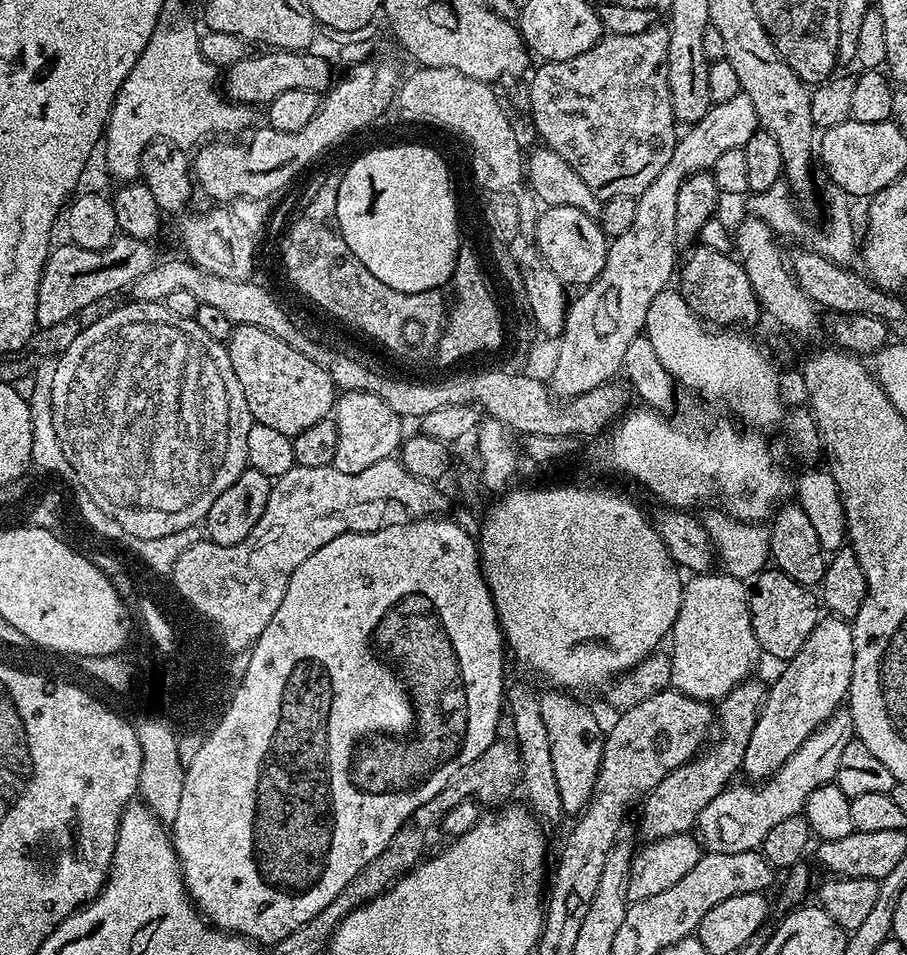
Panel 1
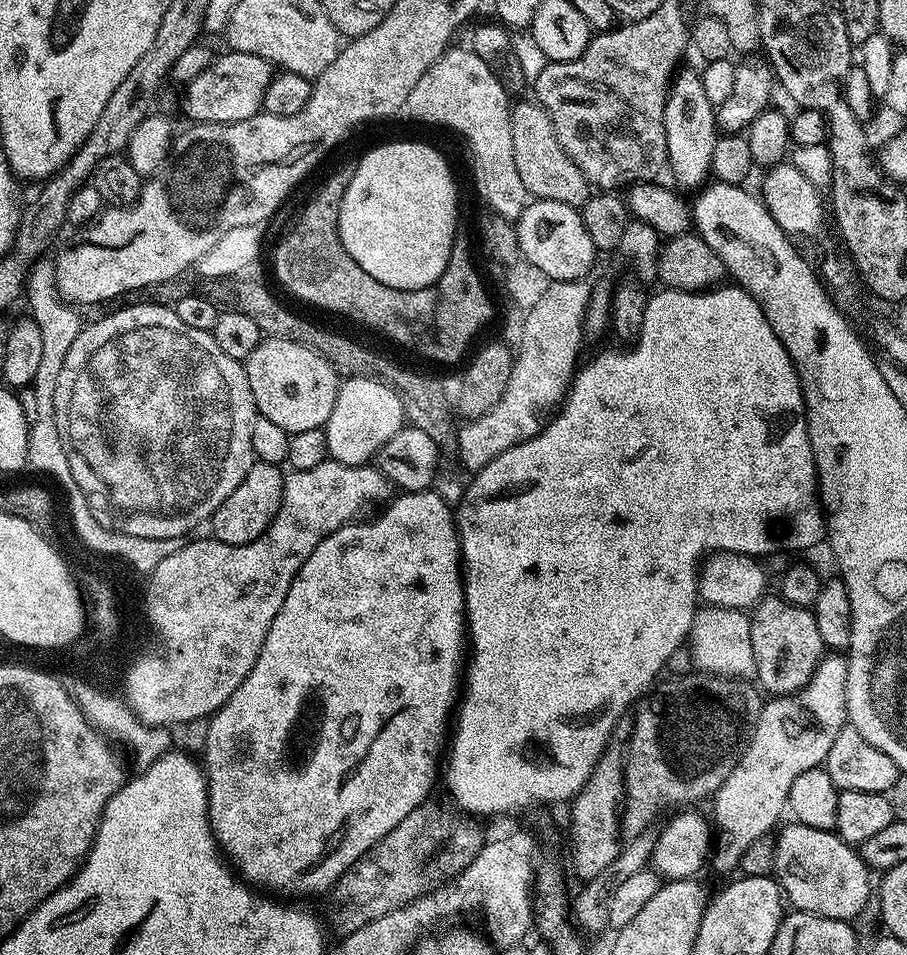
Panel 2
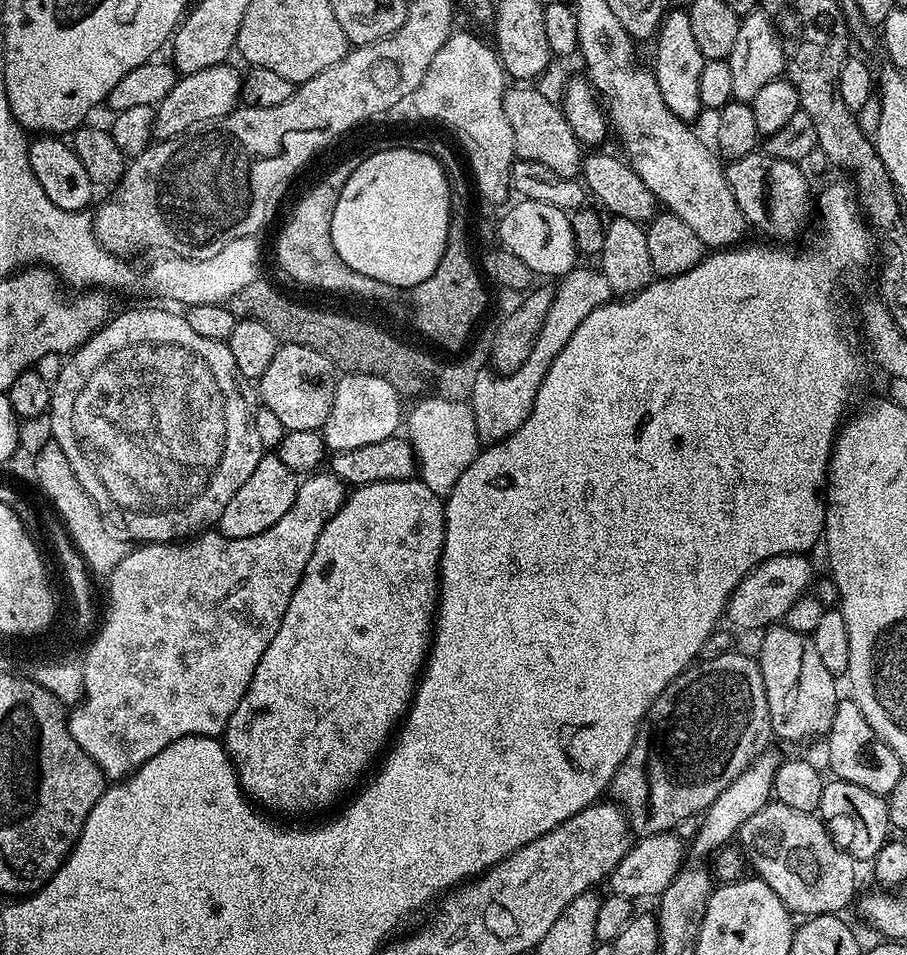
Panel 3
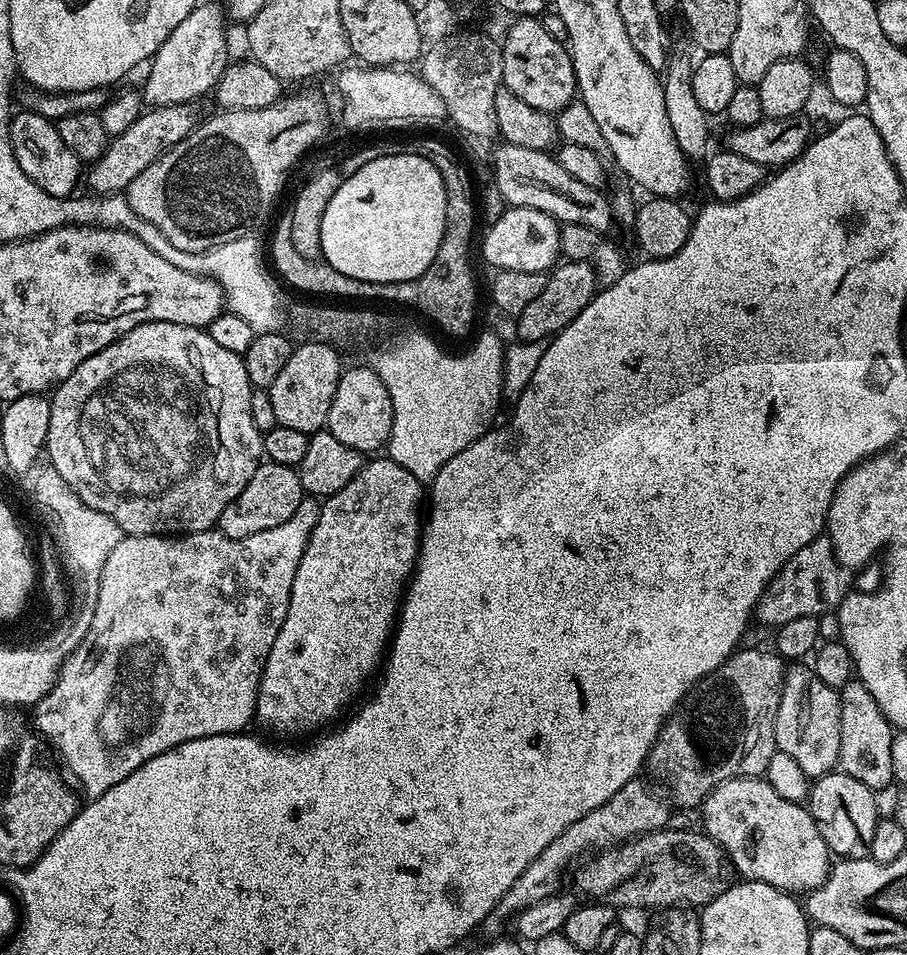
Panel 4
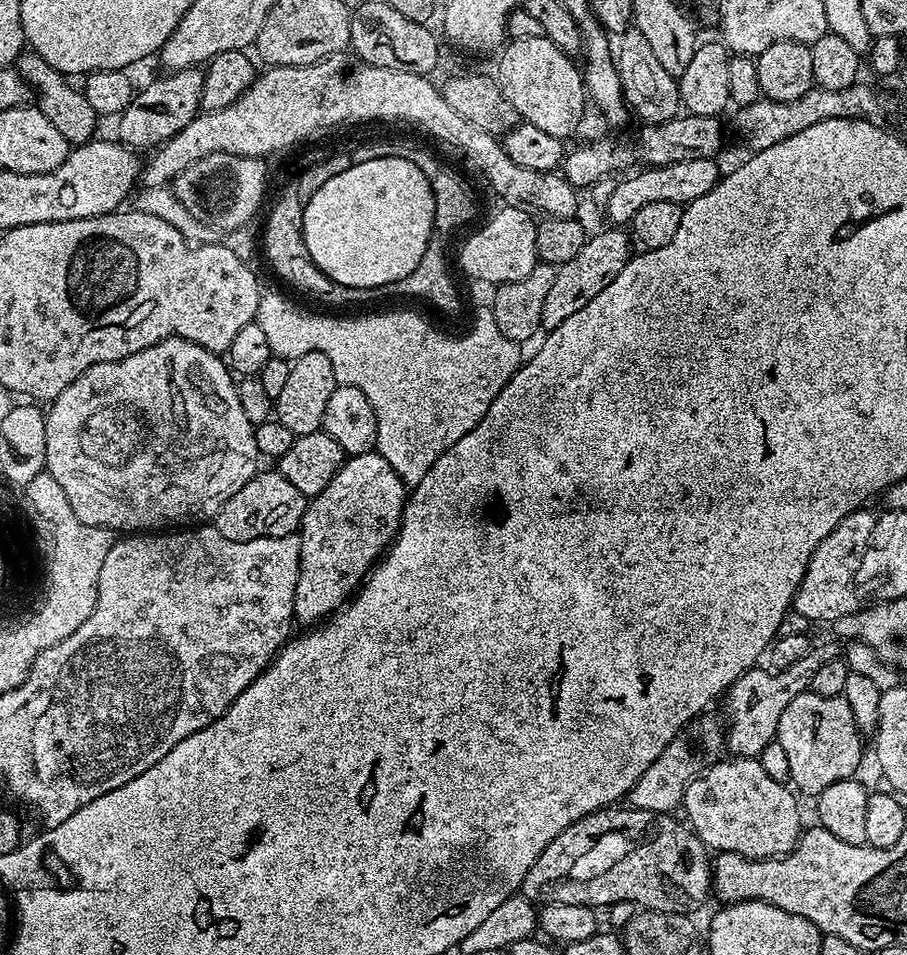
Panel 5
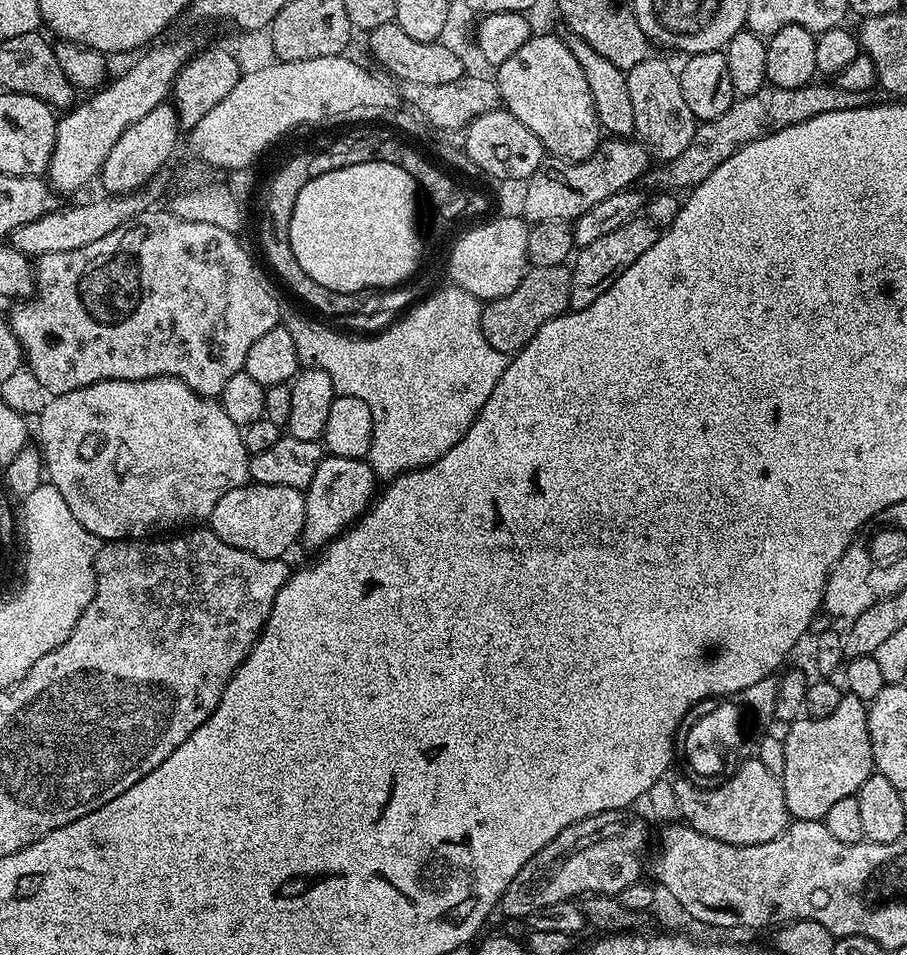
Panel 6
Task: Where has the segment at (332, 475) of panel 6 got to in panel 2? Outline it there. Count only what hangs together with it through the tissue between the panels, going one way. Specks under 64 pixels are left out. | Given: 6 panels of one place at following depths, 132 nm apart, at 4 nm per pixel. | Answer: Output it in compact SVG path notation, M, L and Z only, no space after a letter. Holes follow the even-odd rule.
M434 490L404 492L400 494L400 497L398 496L389 499L383 505L382 510L380 510L384 512L377 511L375 513L377 516L373 520L364 518L359 522L346 524L334 534L327 536L322 542L318 542L318 546L314 546L310 558L306 558L306 562L302 562L294 582L286 590L286 602L282 602L282 610L278 610L278 614L274 614L274 622L270 622L270 630L266 634L266 642L262 642L262 650L258 654L250 674L244 679L242 686L238 686L238 690L234 690L232 697L207 721L208 733L206 734L202 751L202 767L208 778L208 818L212 822L212 833L216 836L216 843L220 845L225 857L234 865L235 871L249 885L255 886L257 889L267 890L272 894L285 892L288 895L285 897L288 898L312 896L315 892L326 891L327 893L335 887L336 880L347 871L348 867L362 858L366 854L366 850L370 850L370 846L374 846L383 836L390 834L390 830L394 830L394 826L398 826L398 822L402 822L402 818L406 818L406 814L410 814L418 805L425 803L429 799L428 791L431 790L432 783L435 780L437 783L438 769L442 764L442 749L445 747L446 733L449 731L450 721L454 716L454 709L457 707L458 697L462 692L462 669L466 664L466 617L464 615L464 581L462 579L462 561L460 559L460 537L456 530L456 518L453 509ZM311 694L314 694L321 700L322 711L324 711L323 719L321 720L314 720L314 704L310 704Z

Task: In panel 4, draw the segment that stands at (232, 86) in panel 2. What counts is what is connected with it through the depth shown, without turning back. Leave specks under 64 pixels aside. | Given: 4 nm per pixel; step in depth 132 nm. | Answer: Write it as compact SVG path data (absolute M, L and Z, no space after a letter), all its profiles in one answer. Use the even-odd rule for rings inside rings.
M193 102L165 108L149 107L141 112L130 130L109 139L108 149L102 154L102 158L95 160L89 167L92 168L89 172L87 169L86 184L88 180L89 186L92 187L89 189L96 194L123 193L128 184L134 182L134 178L138 178L138 174L142 174L146 166L150 166L150 162L157 160L162 153L182 142L182 138L186 138L196 129L202 119L200 106L199 103Z

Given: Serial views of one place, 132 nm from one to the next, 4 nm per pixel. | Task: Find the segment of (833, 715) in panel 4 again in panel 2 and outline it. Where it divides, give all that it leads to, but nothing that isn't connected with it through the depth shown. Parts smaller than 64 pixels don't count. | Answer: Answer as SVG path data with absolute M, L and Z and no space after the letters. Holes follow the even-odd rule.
M768 594L751 609L749 626L759 687L773 697L790 696L804 688L826 655L812 608L794 606L778 594Z

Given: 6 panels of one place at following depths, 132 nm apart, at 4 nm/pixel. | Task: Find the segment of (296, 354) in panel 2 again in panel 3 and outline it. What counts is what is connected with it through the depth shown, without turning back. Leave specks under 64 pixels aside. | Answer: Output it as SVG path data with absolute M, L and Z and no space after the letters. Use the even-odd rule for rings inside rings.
M281 343L274 360L258 379L263 407L269 408L286 430L320 430L330 418L338 372L326 357L310 346Z

